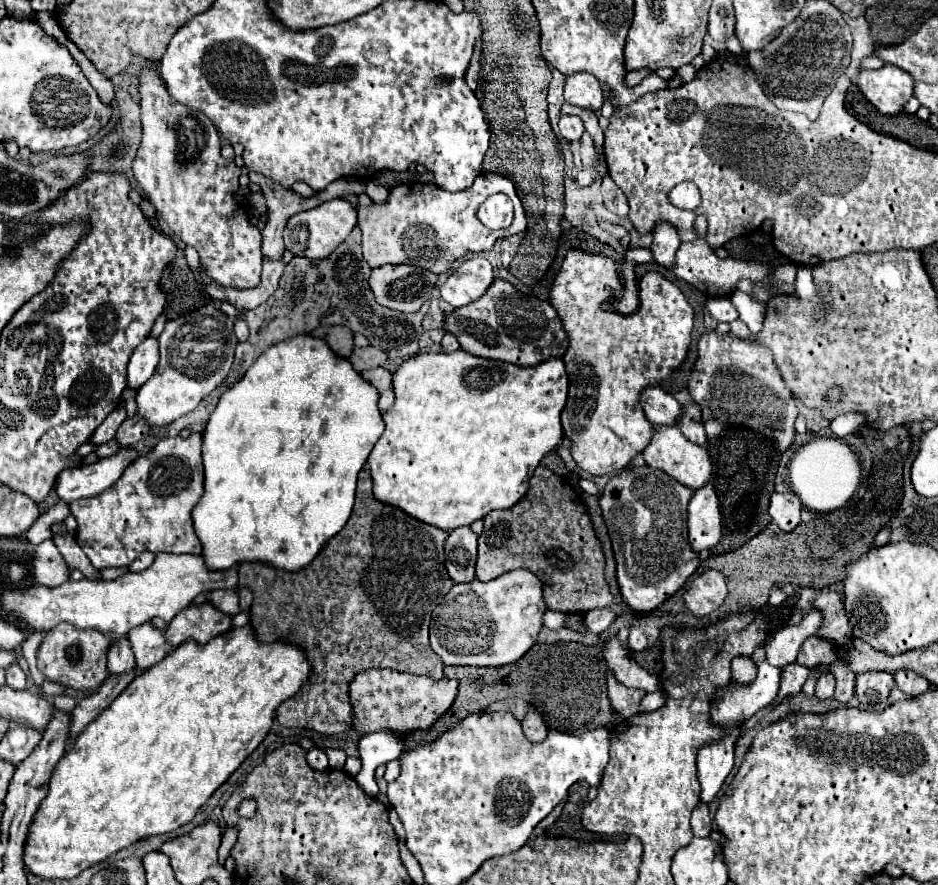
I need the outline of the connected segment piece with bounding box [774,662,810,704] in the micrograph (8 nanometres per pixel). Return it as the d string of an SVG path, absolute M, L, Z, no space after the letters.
M786 664L782 666L782 674L780 674L780 692L778 692L778 700L774 700L774 704L778 704L782 698L796 694L802 690L806 678L810 676L810 670L800 666L800 664Z

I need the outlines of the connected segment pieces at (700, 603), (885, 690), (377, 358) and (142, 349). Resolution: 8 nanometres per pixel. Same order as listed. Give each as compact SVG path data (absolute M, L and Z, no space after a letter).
M716 570L700 574L690 590L684 594L684 602L692 614L708 614L724 600L724 576Z
M870 670L870 672L856 674L856 696L864 706L886 702L892 686L894 686L894 678L888 672Z
M368 346L368 348L354 348L352 350L352 354L350 354L350 364L358 370L358 372L364 372L364 370L370 370L370 368L380 368L380 366L384 366L386 364L386 354L380 350L376 350L376 348L372 348L372 346Z
M148 336L136 346L128 364L128 386L138 390L152 374L158 364L158 338Z

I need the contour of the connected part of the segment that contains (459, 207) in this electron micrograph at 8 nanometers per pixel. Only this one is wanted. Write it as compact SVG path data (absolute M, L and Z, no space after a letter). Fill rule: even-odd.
M480 174L472 188L458 194L440 190L434 184L400 184L388 192L382 204L358 208L358 226L362 230L362 256L370 268L384 264L420 266L434 274L444 274L458 258L470 252L484 252L494 246L498 238L520 234L526 228L522 202L514 184L500 174ZM494 192L506 194L516 208L514 222L506 230L488 230L478 218L478 206Z

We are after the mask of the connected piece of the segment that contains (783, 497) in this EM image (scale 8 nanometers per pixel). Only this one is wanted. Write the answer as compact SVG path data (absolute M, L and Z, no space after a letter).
M774 492L770 498L770 516L782 532L790 532L800 524L802 502L794 492Z

